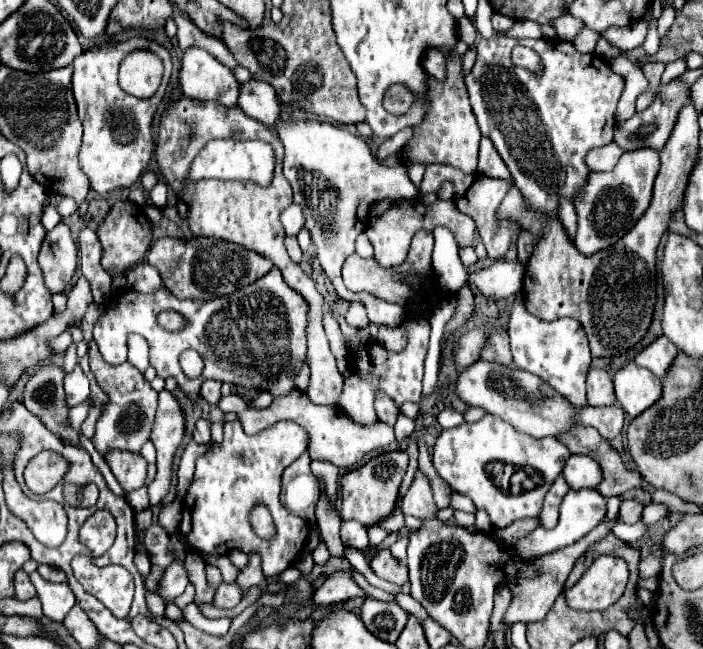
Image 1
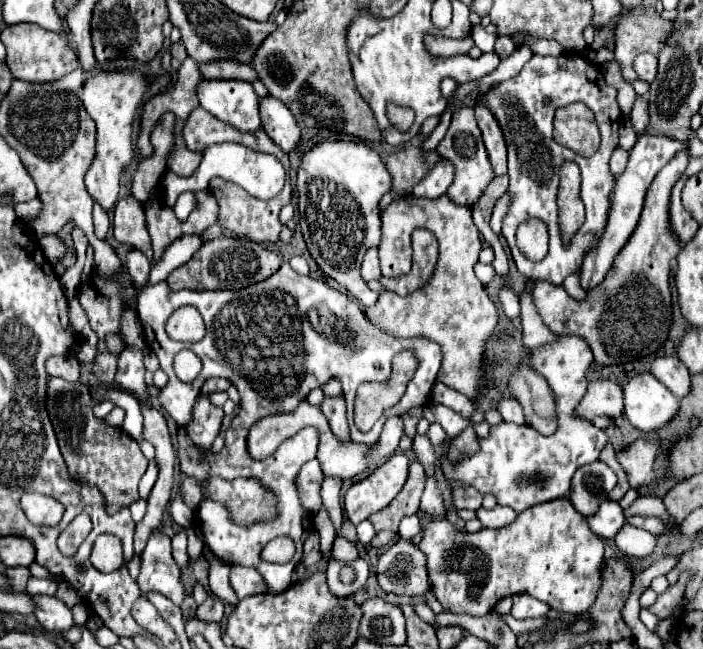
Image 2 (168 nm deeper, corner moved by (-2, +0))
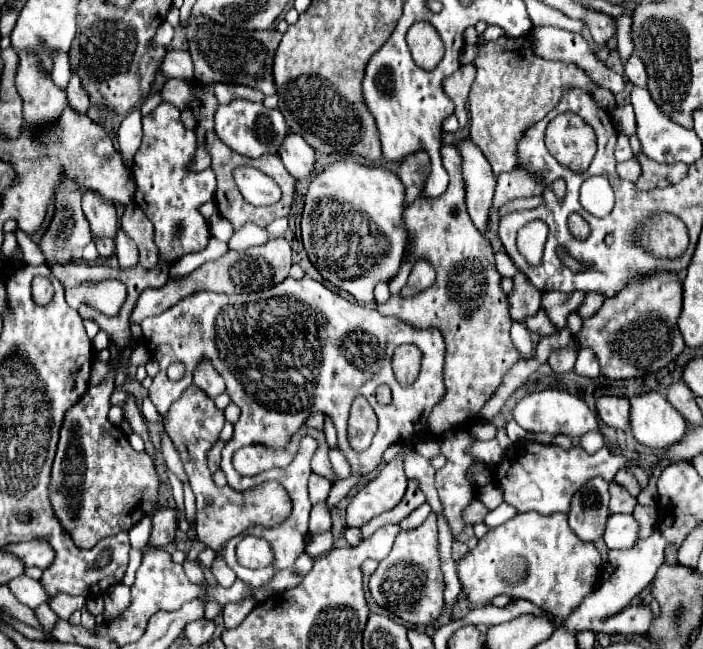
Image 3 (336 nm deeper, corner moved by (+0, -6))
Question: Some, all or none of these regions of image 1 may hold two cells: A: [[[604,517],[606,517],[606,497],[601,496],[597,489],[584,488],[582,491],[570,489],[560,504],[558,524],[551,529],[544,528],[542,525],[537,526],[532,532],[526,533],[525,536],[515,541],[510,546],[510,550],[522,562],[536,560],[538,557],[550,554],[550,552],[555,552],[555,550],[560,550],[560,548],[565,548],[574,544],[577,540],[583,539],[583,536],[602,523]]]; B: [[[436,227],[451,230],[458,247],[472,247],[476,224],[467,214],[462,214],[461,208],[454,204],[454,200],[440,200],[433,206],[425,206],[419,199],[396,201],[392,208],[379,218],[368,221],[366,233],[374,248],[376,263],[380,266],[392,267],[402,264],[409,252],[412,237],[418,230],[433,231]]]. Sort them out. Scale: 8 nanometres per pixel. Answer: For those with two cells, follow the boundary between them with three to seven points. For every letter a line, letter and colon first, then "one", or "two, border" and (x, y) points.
A: one
B: one

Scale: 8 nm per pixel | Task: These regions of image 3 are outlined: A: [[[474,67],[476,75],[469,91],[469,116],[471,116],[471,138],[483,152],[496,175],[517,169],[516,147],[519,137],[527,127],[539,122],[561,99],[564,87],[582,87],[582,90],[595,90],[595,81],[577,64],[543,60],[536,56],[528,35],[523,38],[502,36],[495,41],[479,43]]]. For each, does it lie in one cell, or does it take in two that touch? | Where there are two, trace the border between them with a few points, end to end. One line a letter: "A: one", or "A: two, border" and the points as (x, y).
A: one

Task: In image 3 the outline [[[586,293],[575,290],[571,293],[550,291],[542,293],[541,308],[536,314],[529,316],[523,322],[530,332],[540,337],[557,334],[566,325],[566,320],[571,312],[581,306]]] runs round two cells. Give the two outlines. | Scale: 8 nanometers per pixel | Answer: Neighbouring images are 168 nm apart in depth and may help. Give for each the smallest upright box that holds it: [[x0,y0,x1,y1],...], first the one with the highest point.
[[541,290,586,331],[523,307,558,337]]

